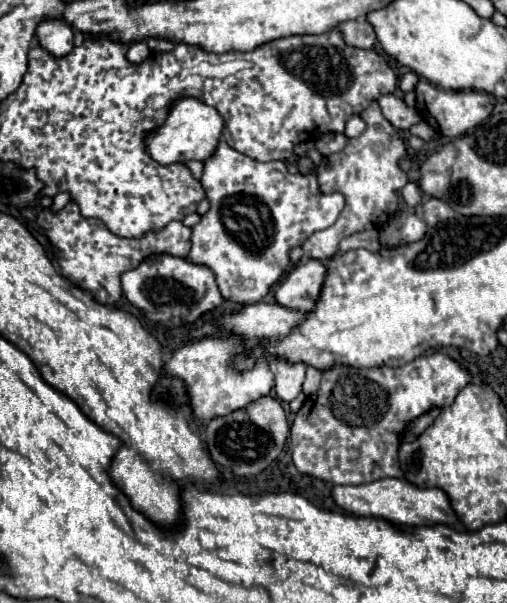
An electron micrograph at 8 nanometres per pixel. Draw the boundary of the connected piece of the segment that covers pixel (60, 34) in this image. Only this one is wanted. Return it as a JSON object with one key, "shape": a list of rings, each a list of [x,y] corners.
{"shape":[[[44,20],[36,30],[40,46],[56,58],[62,58],[72,52],[72,28],[64,20]]]}

